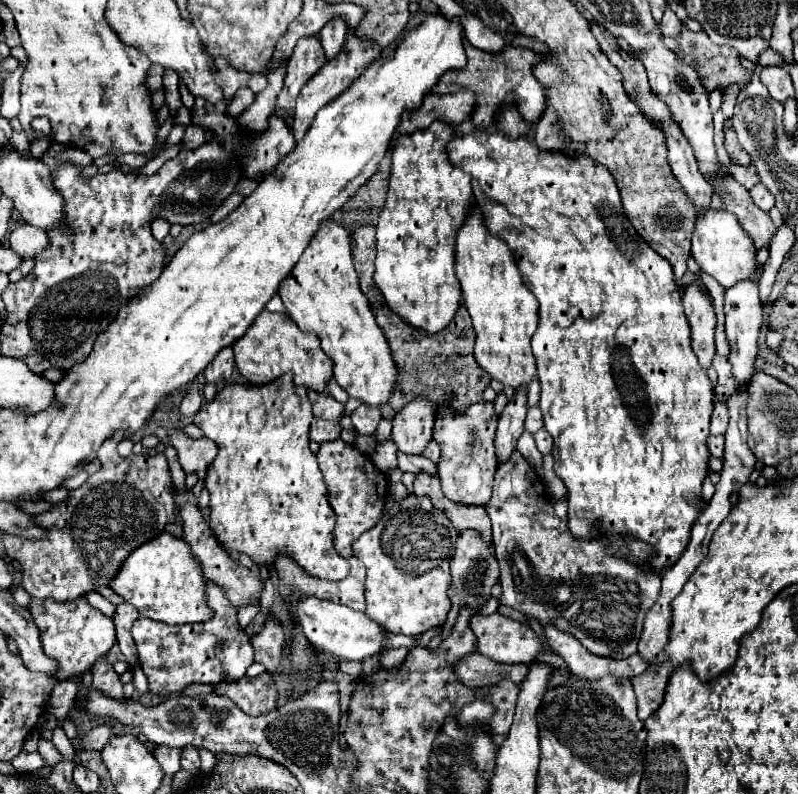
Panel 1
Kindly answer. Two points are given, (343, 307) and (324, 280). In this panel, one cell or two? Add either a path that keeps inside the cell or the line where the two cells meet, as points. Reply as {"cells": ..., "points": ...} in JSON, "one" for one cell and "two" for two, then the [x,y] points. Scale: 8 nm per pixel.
{"cells":"one","points":[[332,293]]}

